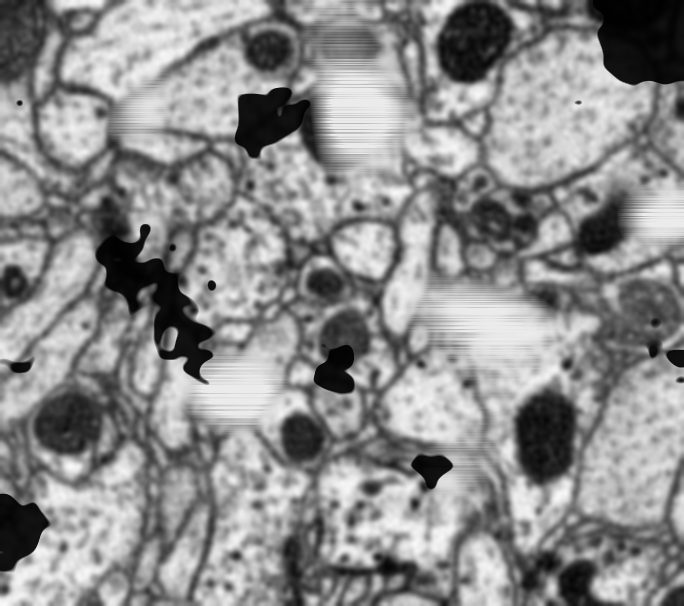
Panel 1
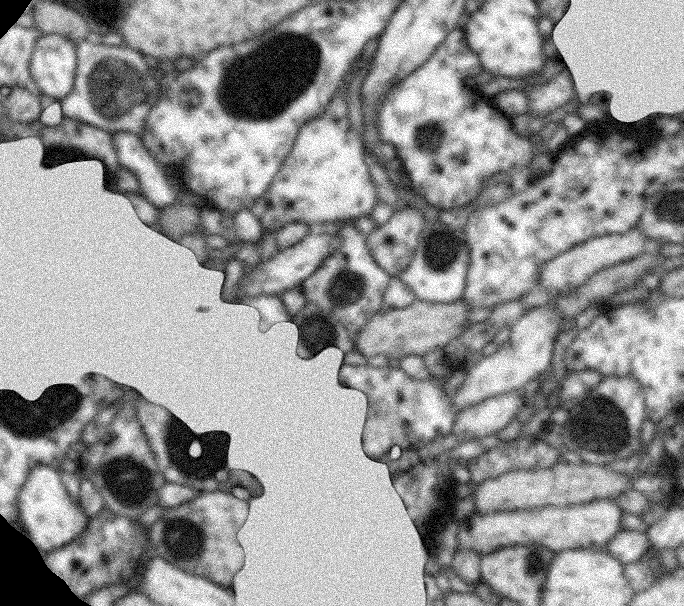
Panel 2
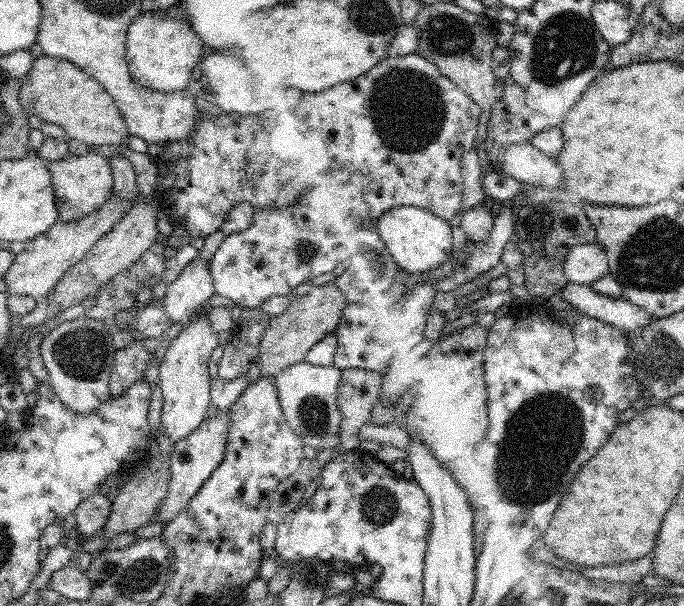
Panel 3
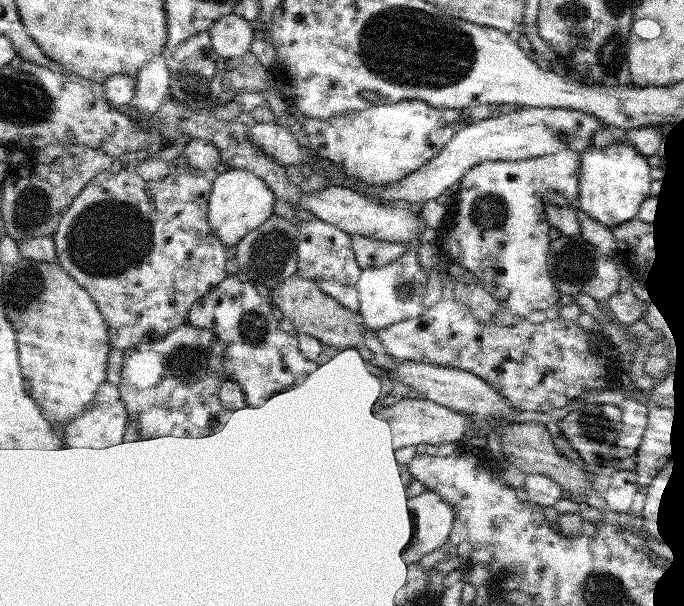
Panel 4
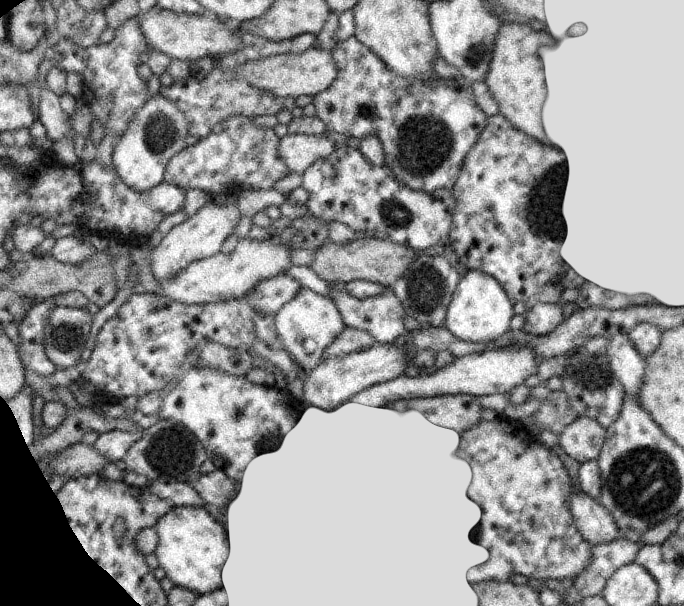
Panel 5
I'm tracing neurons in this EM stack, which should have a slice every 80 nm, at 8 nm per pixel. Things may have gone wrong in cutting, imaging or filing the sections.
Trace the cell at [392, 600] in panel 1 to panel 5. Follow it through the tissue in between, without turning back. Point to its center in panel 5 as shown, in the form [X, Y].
[193, 550]

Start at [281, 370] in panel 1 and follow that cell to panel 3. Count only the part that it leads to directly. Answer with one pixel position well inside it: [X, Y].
[290, 336]

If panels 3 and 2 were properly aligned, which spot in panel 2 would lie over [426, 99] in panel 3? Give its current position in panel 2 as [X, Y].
[176, 435]

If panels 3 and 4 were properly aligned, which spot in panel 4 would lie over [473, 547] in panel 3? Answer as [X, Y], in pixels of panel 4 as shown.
[512, 112]

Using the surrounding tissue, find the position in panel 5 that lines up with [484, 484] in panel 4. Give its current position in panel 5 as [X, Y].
[116, 220]

